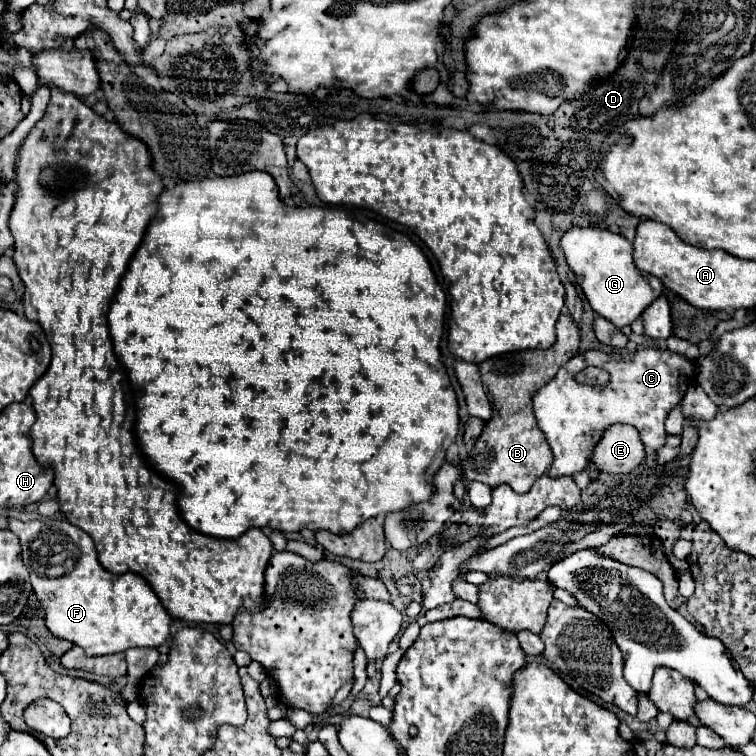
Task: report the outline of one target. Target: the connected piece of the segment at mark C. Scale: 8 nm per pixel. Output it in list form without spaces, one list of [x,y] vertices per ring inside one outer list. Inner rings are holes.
[[[643,348],[633,354],[605,354],[599,350],[587,350],[573,356],[565,364],[565,370],[561,366],[555,378],[533,396],[537,426],[541,428],[553,450],[553,464],[551,472],[547,474],[551,478],[561,478],[585,470],[603,430],[615,422],[635,426],[641,434],[643,444],[649,444],[647,450],[659,450],[665,444],[667,436],[663,422],[669,410],[675,408],[687,392],[691,374],[695,374],[693,362],[669,350],[659,352],[655,348]],[[585,366],[601,366],[609,370],[609,384],[579,384],[573,376]]]

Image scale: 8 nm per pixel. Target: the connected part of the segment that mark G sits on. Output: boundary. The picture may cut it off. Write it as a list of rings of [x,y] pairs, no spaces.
[[[595,226],[571,228],[561,236],[561,248],[591,308],[599,316],[611,320],[617,328],[629,326],[663,292],[659,278],[637,270],[637,266],[633,264],[633,246],[619,234],[599,230]]]

